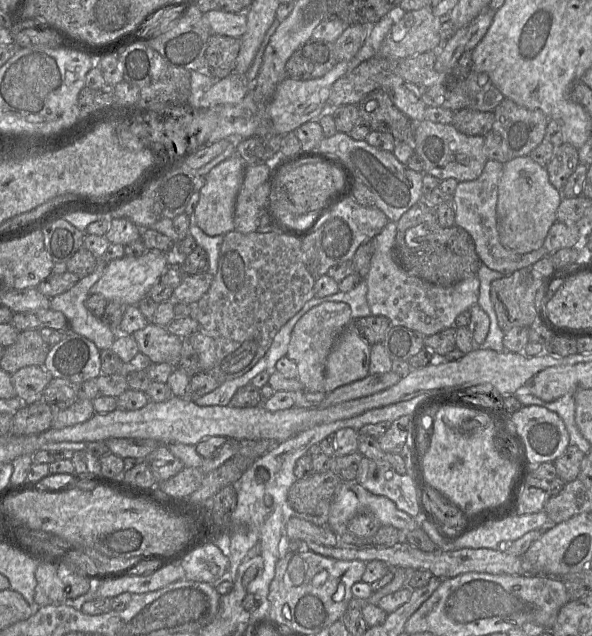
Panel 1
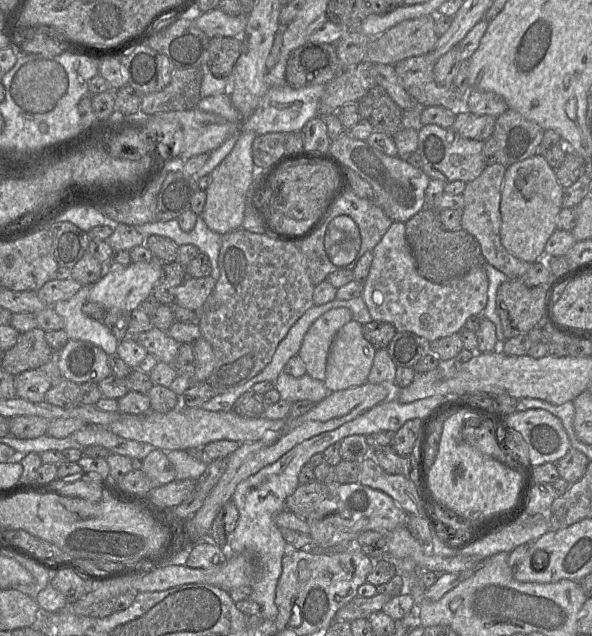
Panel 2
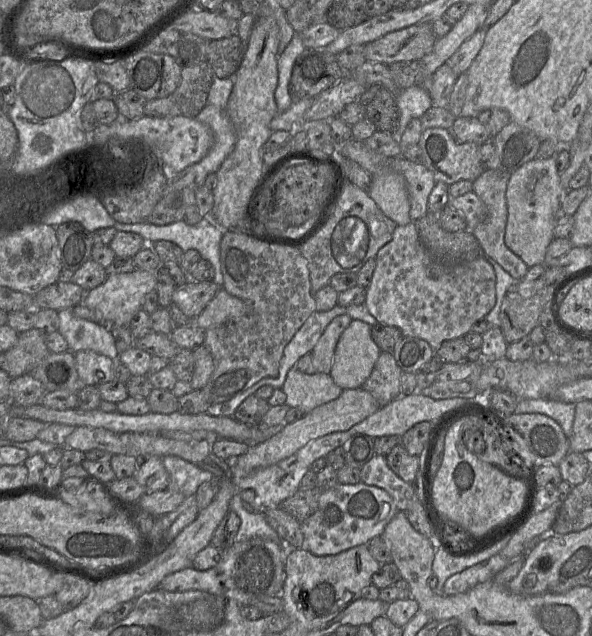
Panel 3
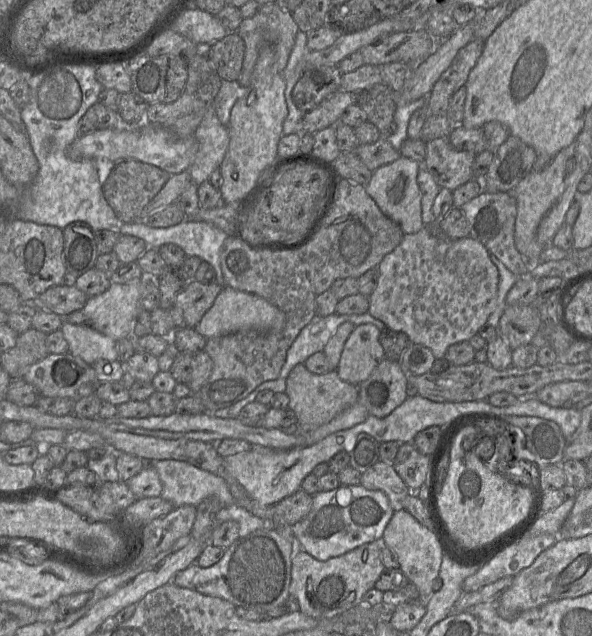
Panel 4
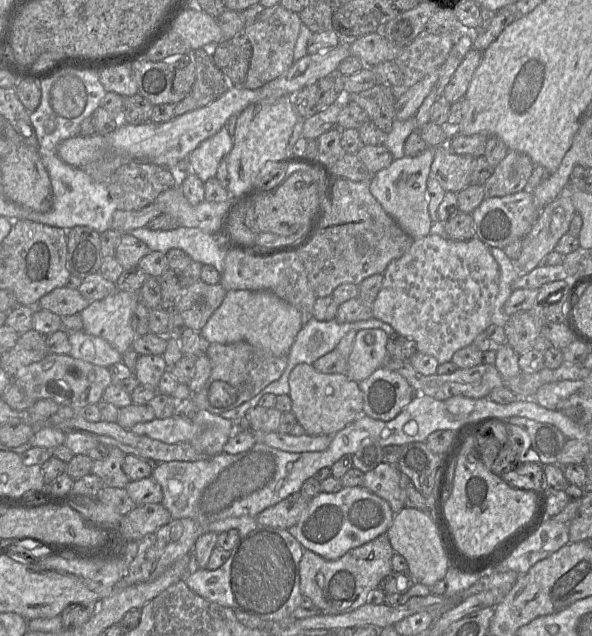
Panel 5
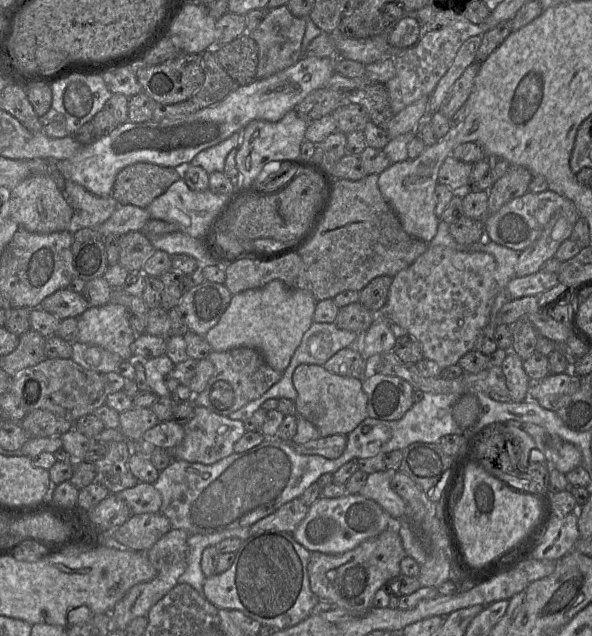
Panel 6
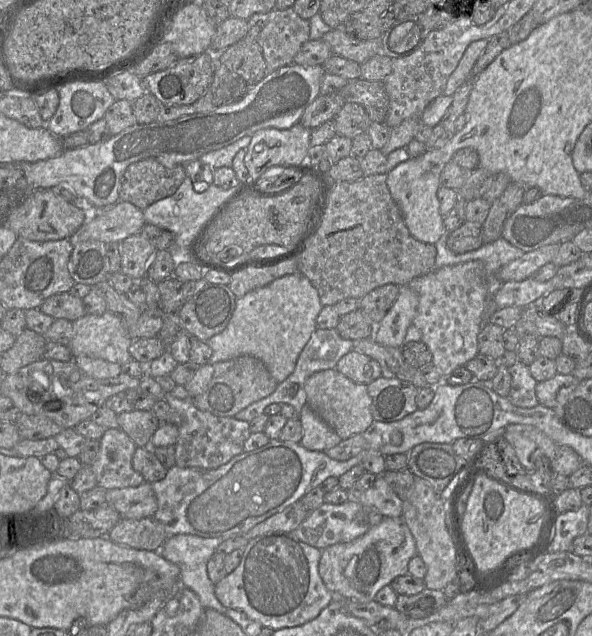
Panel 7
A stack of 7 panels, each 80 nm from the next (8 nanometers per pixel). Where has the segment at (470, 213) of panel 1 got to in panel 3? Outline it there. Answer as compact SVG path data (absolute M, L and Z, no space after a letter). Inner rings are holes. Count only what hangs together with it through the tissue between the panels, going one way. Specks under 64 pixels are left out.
M493 169L484 170L480 176L473 181L472 192L484 203L487 209L487 217L472 231L472 235L478 240L484 255L493 258L506 272L516 281L521 280L528 271L527 265L515 255L505 244L505 227L507 221L506 188L508 177Z

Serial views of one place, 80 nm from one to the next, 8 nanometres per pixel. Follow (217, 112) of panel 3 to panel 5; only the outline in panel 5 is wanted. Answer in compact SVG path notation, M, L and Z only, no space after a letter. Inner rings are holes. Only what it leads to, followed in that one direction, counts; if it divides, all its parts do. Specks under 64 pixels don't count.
M223 127L212 137L204 140L187 158L190 171L204 183L216 176L219 164L233 148L233 136Z

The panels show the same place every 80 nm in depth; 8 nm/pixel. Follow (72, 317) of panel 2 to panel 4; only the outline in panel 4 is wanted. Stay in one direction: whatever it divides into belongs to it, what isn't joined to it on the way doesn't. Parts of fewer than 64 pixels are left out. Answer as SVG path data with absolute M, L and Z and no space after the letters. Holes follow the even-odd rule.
M63 319L60 330L69 345L69 353L87 364L99 359L118 360L116 341L90 325L75 325Z

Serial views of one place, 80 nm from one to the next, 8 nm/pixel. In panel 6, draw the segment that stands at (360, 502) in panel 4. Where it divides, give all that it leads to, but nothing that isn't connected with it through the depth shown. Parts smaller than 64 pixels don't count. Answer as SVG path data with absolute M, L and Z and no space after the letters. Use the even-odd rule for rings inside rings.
M358 493L339 498L322 496L309 506L306 517L292 534L296 541L310 552L342 554L378 535L391 525L392 518L377 502Z

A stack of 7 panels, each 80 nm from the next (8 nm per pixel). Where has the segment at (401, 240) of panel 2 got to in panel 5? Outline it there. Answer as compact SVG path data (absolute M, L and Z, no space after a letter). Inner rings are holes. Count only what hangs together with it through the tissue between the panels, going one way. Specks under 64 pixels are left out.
M430 233L425 237L414 239L409 250L387 266L383 273L382 287L372 305L373 317L392 326L395 332L402 334L409 339L413 339L416 343L417 351L436 358L439 364L450 362L456 351L471 345L474 339L481 332L484 332L491 324L491 316L499 292L499 276L498 263L491 255L489 247L478 238L474 237L467 241L454 241L447 237Z

